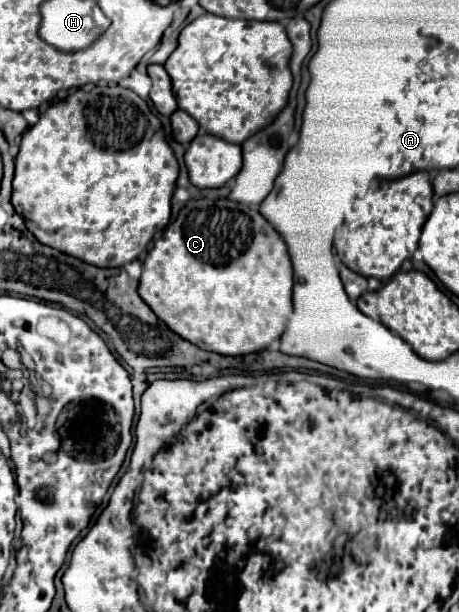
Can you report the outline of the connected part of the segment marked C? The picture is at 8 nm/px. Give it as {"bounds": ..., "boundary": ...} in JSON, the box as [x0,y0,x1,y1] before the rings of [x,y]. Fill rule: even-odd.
{"bounds":[139,199,293,355],"boundary":[[[193,199],[175,221],[171,221],[163,235],[143,261],[139,279],[139,295],[151,311],[163,319],[177,335],[205,351],[221,355],[245,355],[271,347],[283,333],[291,315],[291,287],[293,269],[283,237],[273,229],[271,253],[271,225],[265,217],[231,199]]]}

